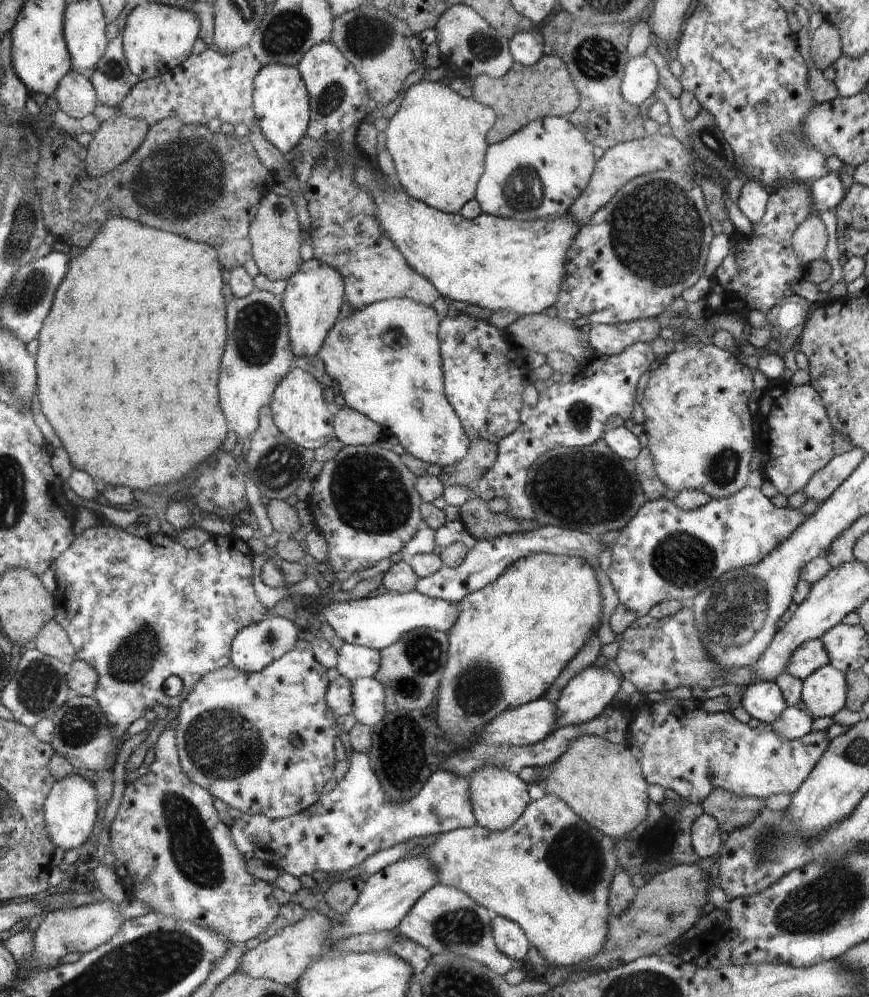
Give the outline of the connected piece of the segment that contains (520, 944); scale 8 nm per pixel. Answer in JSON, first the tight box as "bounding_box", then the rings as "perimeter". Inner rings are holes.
{"bounding_box":[492,916,531,961],"perimeter":[[[496,916],[492,919],[492,932],[497,949],[502,954],[517,961],[525,961],[531,944],[516,922]]]}

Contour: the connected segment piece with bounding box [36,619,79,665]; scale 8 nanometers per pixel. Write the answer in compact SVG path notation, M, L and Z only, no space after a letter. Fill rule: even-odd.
M51 620L40 633L36 646L46 654L62 660L64 664L73 665L79 658L78 650L74 646L67 630L59 620Z

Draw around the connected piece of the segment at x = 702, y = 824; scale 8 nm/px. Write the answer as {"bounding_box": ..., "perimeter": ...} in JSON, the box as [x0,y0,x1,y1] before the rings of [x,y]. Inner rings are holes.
{"bounding_box":[691,814,723,858],"perimeter":[[[702,814],[691,826],[691,843],[700,858],[716,856],[723,842],[714,816]]]}

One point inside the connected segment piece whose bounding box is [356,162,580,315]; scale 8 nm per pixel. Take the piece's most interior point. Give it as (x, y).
(497, 263)

